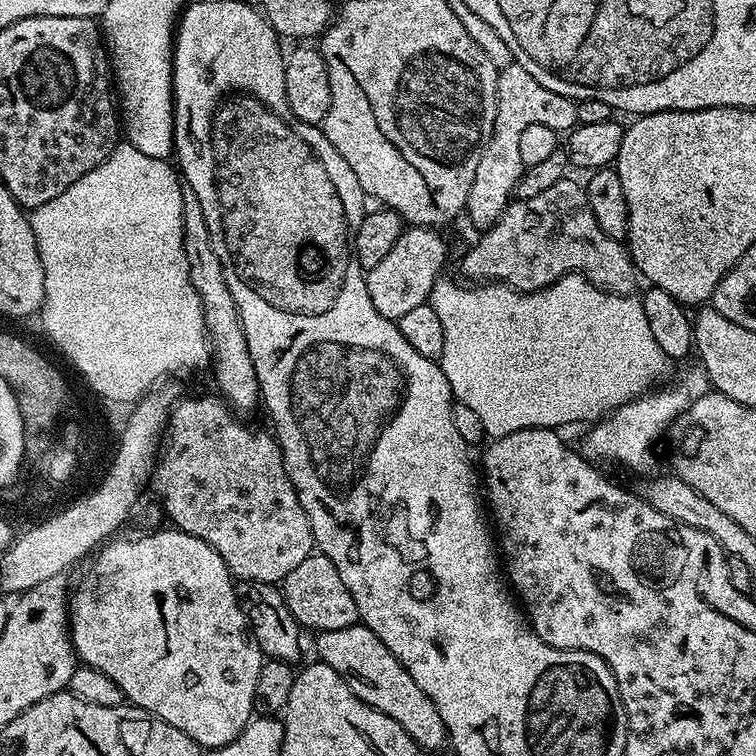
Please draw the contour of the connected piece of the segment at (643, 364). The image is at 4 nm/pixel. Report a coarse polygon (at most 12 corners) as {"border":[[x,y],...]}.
{"border":[[441,278],[485,437],[599,421],[670,367],[639,295]]}

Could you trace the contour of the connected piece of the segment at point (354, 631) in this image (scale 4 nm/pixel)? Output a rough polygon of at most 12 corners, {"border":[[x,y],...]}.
{"border":[[374,630],[317,632],[319,663],[418,746],[445,747],[442,714]]}

